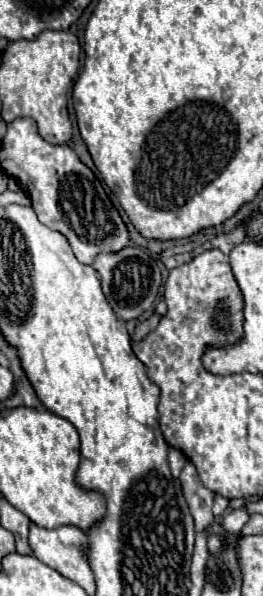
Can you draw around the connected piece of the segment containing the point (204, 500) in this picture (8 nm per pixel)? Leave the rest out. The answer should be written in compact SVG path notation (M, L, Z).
M188 463L182 473L180 473L180 483L182 483L182 491L184 491L184 499L190 507L190 513L194 517L196 529L204 529L208 523L214 521L212 517L212 501L214 501L214 493L210 489L206 489L194 469L192 463Z

